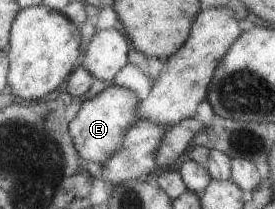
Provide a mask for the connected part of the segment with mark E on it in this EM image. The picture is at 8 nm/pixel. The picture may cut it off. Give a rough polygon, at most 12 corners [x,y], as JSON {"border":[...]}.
{"border":[[110,84],[68,121],[78,157],[104,163],[137,122],[135,90]]}

